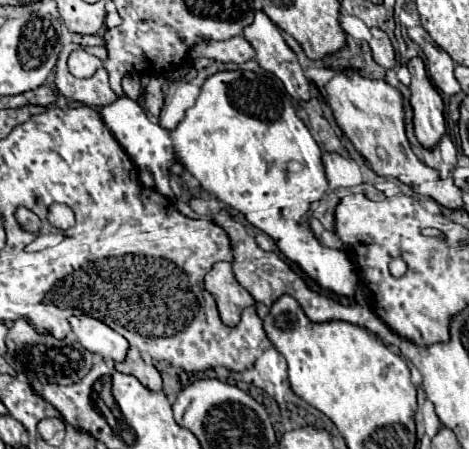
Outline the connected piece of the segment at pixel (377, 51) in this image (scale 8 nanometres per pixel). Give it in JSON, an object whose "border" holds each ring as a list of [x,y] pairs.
{"border":[[[371,28],[371,34],[373,34],[373,38],[371,38],[369,46],[371,46],[373,60],[383,68],[395,68],[397,60],[395,60],[395,52],[393,52],[389,36],[379,28]]]}

